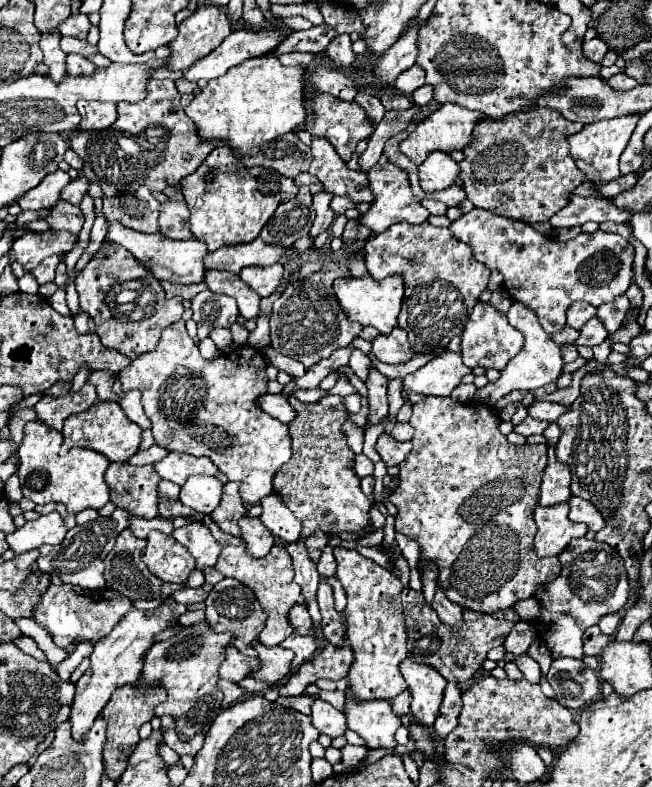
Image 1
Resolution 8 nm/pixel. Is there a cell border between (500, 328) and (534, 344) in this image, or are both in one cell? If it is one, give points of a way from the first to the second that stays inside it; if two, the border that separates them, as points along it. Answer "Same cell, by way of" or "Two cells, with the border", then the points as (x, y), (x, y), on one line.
Two cells, with the border (500, 371), (506, 368), (509, 360), (512, 360), (523, 349), (525, 341), (523, 333), (509, 324), (506, 314)

